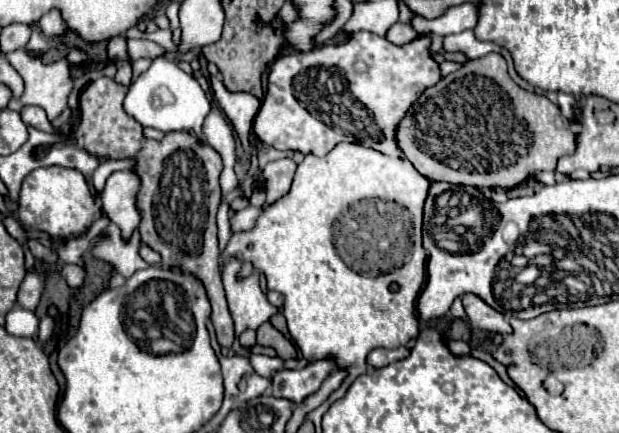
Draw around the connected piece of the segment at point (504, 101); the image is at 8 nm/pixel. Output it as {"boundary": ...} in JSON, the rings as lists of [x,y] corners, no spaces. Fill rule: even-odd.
{"boundary":[[[501,54],[469,60],[457,72],[427,88],[399,122],[395,138],[405,158],[431,182],[451,182],[475,188],[515,188],[535,172],[555,170],[557,160],[575,150],[575,136],[559,106],[541,94],[519,88],[509,78],[507,62]]]}

